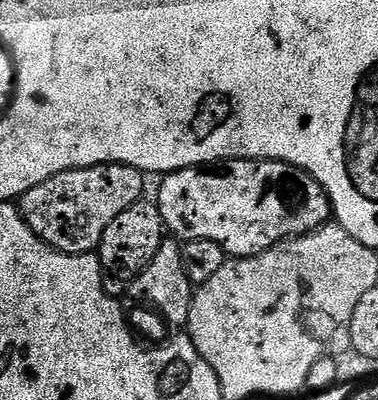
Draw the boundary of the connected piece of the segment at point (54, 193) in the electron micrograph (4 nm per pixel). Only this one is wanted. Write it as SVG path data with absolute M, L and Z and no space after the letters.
M96 164L93 168L75 168L54 174L54 178L31 188L20 197L18 207L21 216L39 240L67 256L86 256L99 249L102 234L106 234L106 226L110 226L110 222L114 222L122 210L134 206L145 195L144 180L145 173L125 164Z

